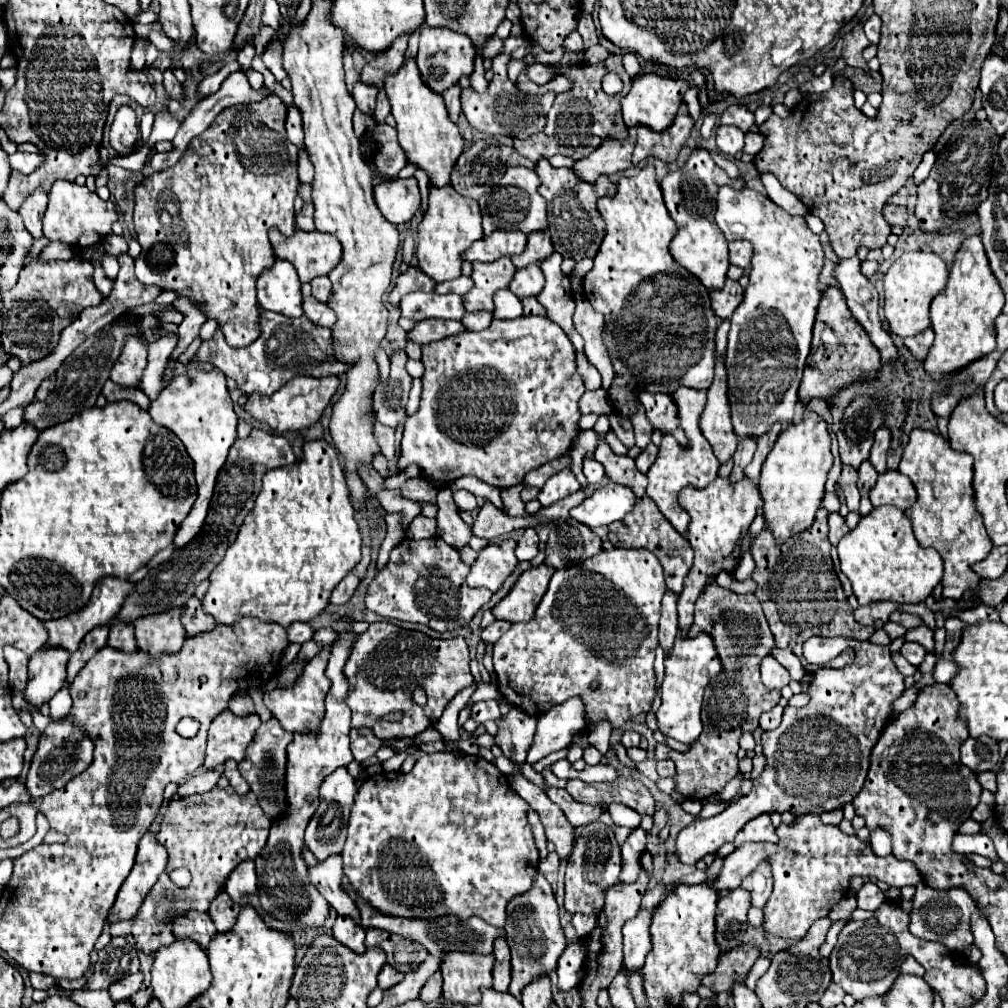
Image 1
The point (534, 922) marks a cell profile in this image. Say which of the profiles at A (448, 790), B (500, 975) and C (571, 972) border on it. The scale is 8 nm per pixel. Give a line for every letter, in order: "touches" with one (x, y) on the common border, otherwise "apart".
A: touches (515, 896)
B: touches (510, 961)
C: touches (560, 956)

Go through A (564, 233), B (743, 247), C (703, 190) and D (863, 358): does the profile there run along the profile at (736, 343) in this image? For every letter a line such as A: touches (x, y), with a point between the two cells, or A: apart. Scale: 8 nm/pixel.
A: apart
B: touches (752, 249)
C: touches (715, 205)
D: touches (809, 346)

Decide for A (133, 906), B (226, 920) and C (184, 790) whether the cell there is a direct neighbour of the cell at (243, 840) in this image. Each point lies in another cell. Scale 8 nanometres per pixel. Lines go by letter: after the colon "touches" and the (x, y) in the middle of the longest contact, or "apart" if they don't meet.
A: touches (159, 876)
B: touches (212, 900)
C: touches (198, 793)

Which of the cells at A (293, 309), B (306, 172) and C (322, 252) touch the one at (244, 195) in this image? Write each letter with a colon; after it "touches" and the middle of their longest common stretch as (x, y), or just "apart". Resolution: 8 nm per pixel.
A: touches (256, 281)
B: touches (297, 166)
C: touches (280, 232)

